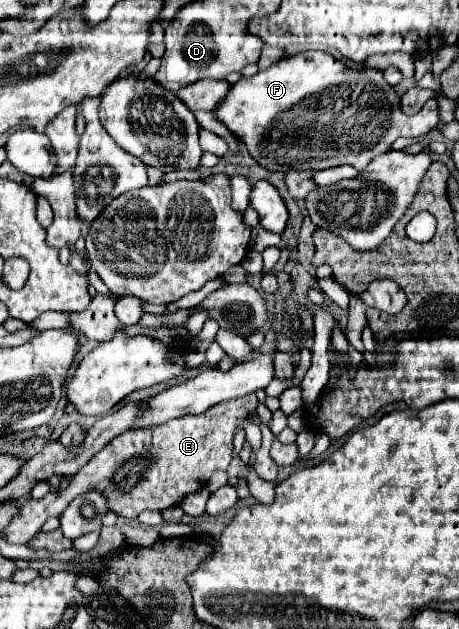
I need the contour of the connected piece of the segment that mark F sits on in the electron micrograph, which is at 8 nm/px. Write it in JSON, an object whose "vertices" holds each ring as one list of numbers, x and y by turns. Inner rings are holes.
{"vertices":[[305,52,293,58,283,58,255,76,241,78,231,86,231,92,223,98,223,104,215,110,215,118,227,126,227,130,237,136,249,150,249,154,271,172,287,170,325,170,341,164,351,164,363,170,375,156,389,152,391,144,399,138,417,138,429,134,439,120,435,100,427,100,421,112,407,116,399,108,399,96,385,82,379,70,369,68,349,68,325,52],[285,136,295,136,291,142,283,142],[307,144,307,150,301,148]]}

